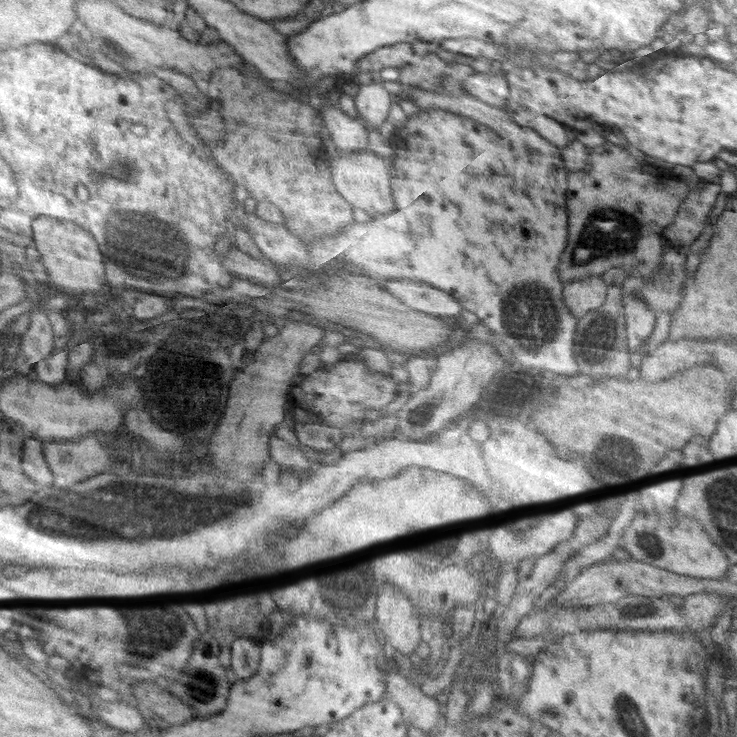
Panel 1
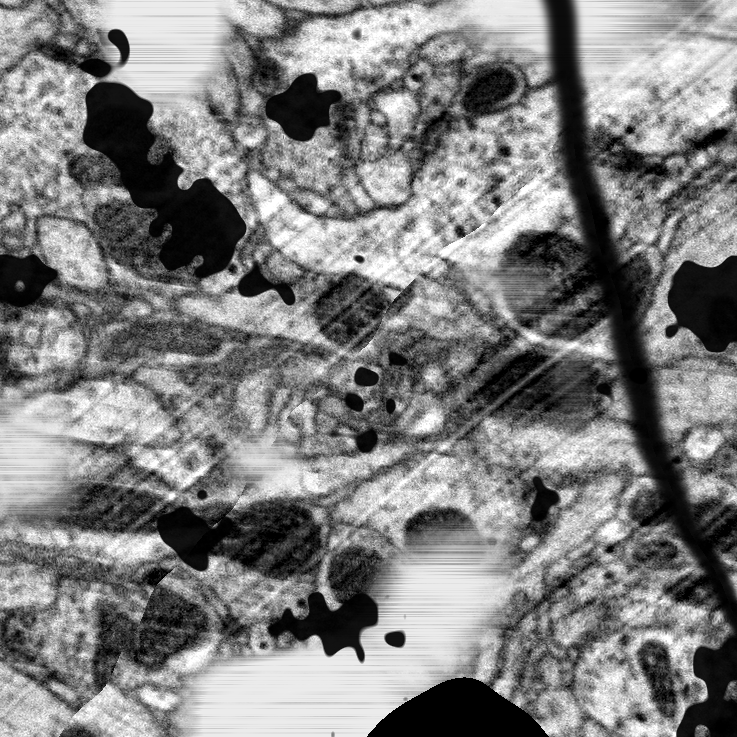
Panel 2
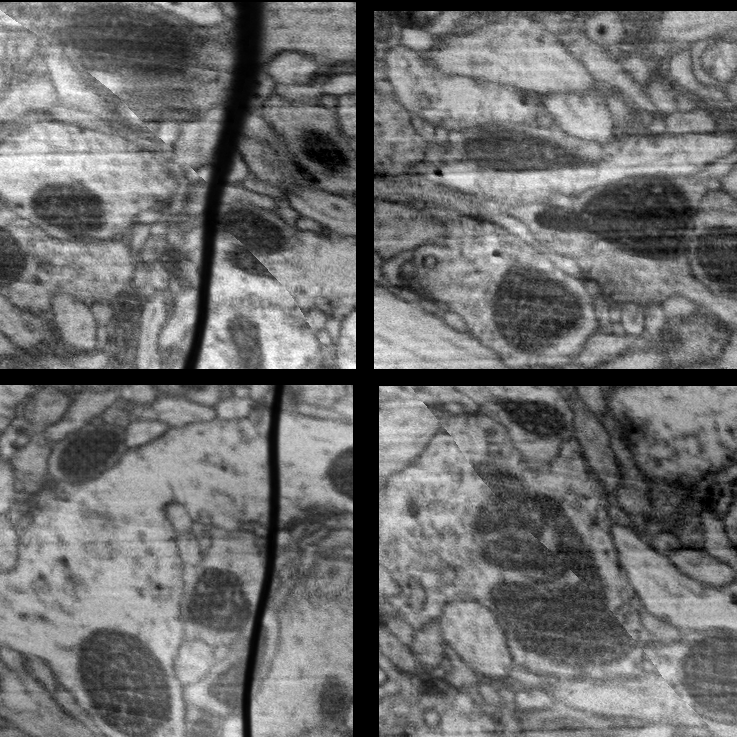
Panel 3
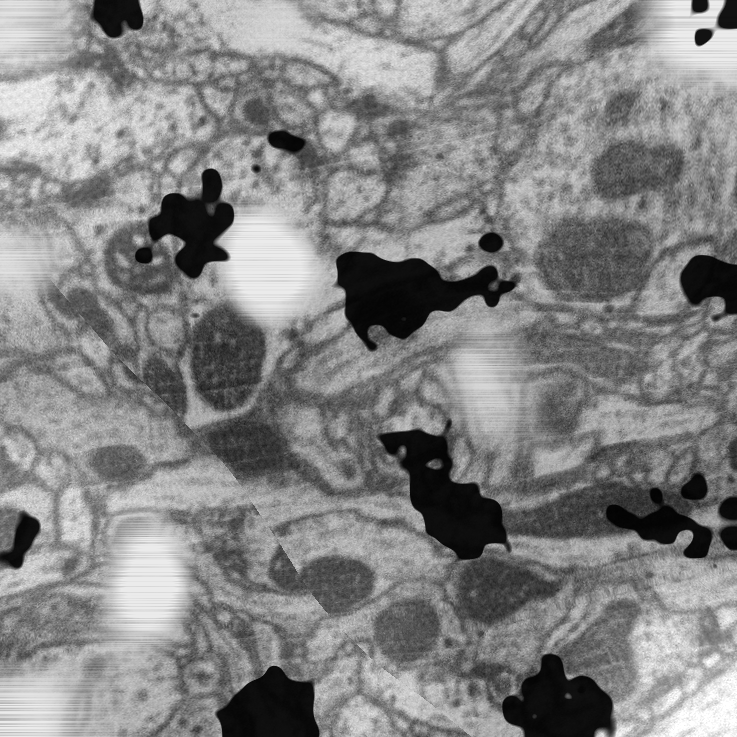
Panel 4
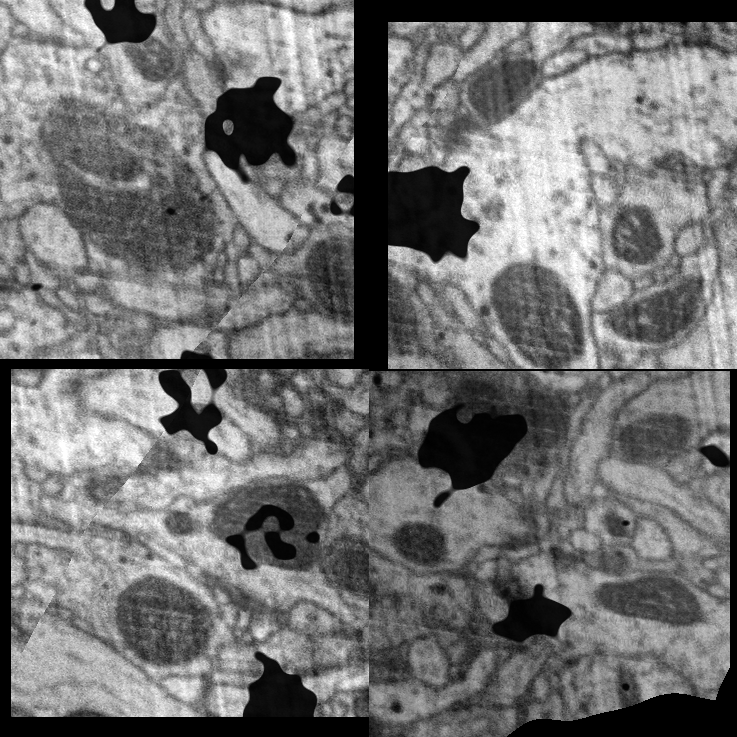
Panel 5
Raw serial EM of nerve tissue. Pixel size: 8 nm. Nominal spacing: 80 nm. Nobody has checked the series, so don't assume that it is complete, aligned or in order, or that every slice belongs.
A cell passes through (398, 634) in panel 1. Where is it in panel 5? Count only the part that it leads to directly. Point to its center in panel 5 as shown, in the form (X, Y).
(428, 661)

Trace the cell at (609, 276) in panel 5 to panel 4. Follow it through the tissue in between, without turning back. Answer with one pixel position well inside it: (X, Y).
(166, 329)

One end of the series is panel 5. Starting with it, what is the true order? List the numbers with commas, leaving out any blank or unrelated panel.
5, 3, 2, 4, 1

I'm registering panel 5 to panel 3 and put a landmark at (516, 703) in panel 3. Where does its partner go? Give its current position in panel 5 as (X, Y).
(92, 307)

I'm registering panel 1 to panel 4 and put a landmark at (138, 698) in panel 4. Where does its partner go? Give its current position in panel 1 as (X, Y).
(571, 698)

